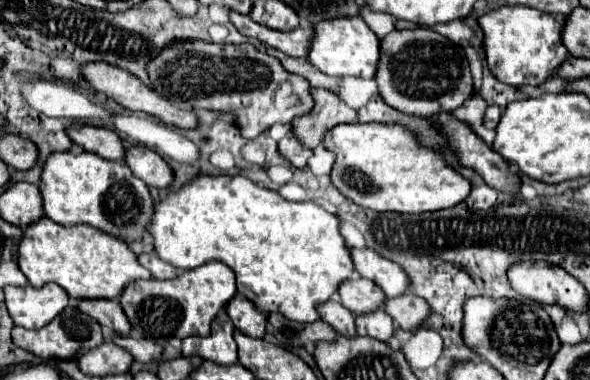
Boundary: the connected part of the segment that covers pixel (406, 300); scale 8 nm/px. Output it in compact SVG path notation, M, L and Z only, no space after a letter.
M410 292L386 298L382 310L402 328L402 330L416 330L428 316L428 304L424 298L414 296Z

